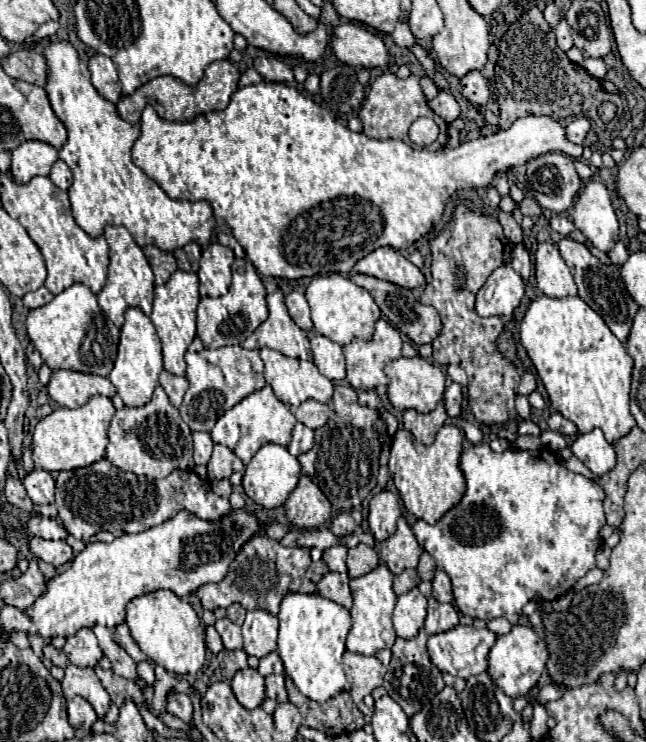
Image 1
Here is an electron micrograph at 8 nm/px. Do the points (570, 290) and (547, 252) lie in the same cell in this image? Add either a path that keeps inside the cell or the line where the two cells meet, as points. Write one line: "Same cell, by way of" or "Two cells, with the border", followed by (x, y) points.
Same cell, by way of (554, 271)

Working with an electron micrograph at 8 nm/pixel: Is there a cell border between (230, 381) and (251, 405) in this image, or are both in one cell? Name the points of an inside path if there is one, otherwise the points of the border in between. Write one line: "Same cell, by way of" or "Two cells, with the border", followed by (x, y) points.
Two cells, with the border (210, 433), (210, 430), (212, 430), (221, 415), (231, 410), (238, 402), (244, 400), (246, 396), (261, 390), (267, 383)

